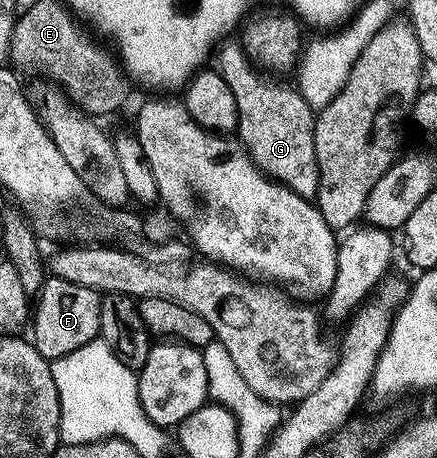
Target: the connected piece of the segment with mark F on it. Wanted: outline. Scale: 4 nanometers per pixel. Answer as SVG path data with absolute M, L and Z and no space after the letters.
M48 276L39 296L33 301L33 316L29 322L29 340L46 361L56 361L77 347L99 337L101 327L101 294L97 289L81 287L81 283L69 283L69 279Z

